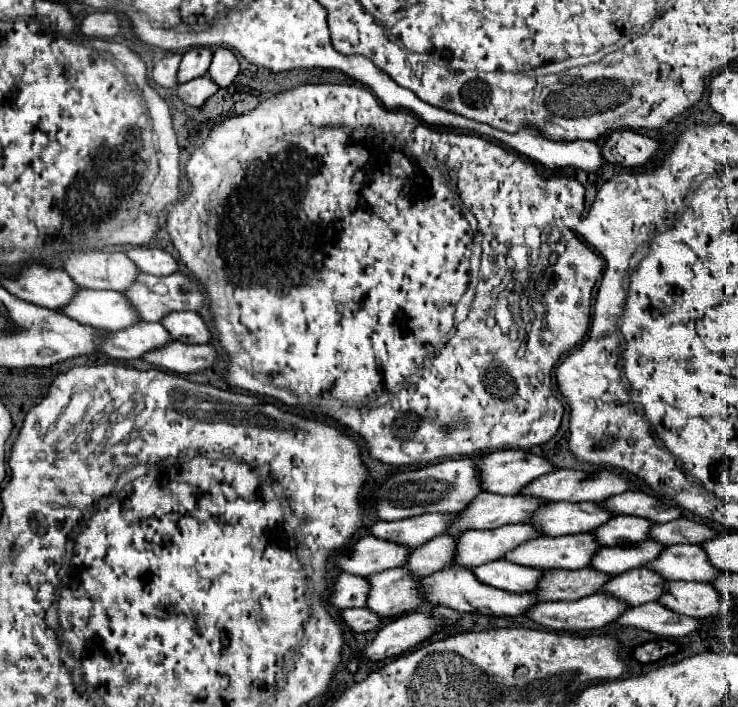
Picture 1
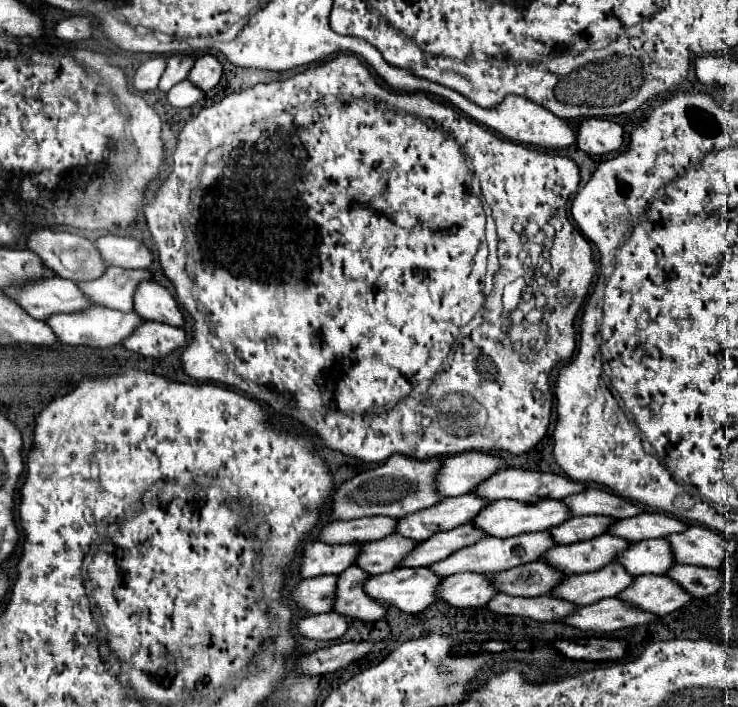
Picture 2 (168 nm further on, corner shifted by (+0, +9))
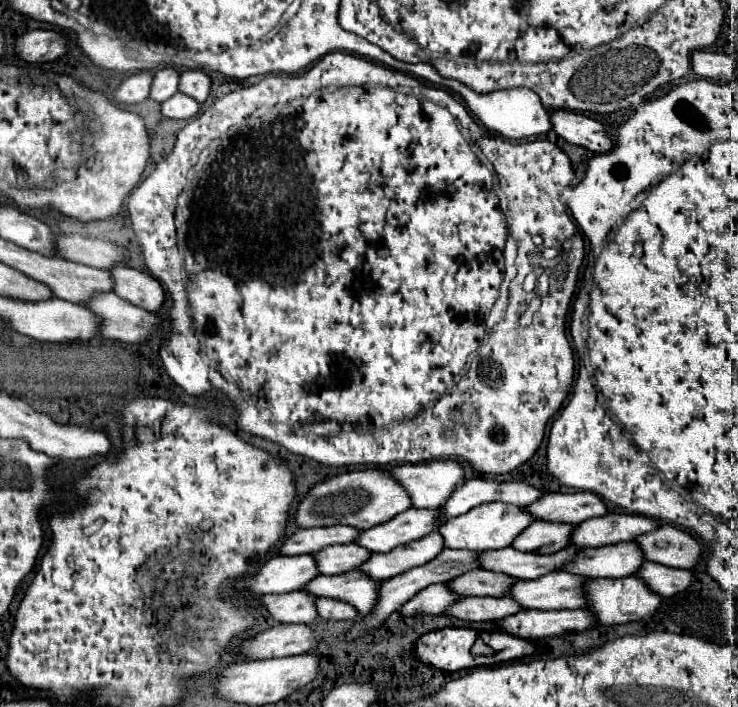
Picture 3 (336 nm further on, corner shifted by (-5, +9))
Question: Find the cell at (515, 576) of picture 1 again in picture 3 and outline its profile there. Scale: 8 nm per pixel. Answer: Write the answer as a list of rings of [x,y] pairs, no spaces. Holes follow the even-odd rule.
[[[429,585],[423,591],[419,591],[413,599],[409,599],[401,609],[401,617],[413,617],[413,615],[441,615],[445,607],[449,607],[453,601],[457,601],[459,595],[449,593],[449,587],[445,585]]]

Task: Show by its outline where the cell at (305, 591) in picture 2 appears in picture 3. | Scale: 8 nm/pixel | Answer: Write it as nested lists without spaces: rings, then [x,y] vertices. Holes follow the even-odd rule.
[[[291,591],[283,595],[261,595],[257,601],[277,623],[303,623],[309,625],[317,619],[313,611],[315,599],[303,591]]]

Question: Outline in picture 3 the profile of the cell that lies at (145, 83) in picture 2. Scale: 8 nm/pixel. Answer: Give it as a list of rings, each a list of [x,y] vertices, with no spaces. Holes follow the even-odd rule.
[[[135,73],[129,75],[115,91],[113,91],[113,101],[119,105],[135,105],[141,103],[149,97],[149,87],[153,81],[153,73]]]

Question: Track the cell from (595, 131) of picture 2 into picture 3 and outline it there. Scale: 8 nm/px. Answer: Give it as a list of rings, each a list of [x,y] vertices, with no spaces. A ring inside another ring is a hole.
[[[563,109],[553,111],[551,125],[559,137],[563,137],[565,141],[569,141],[573,145],[585,147],[589,151],[603,153],[613,147],[609,135],[605,133],[605,127],[599,121],[589,119],[581,113],[571,113],[571,111],[563,111]]]

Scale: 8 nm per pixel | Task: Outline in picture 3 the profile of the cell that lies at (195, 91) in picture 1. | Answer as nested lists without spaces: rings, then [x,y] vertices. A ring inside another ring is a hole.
[[[175,93],[171,99],[161,103],[161,113],[167,119],[189,119],[199,113],[199,105],[197,105],[197,101],[189,99],[187,95]]]

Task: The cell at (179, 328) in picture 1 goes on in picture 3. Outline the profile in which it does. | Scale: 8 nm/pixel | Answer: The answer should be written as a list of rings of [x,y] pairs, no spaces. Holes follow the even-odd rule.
[[[113,265],[107,271],[111,273],[113,293],[117,297],[121,297],[141,309],[147,309],[147,311],[161,309],[161,305],[165,301],[165,293],[163,293],[161,285],[157,283],[157,279],[153,279],[149,273],[131,269],[127,265]]]

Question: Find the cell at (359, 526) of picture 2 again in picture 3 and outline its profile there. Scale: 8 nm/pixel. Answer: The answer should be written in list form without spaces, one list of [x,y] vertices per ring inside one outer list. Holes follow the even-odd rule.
[[[335,525],[335,527],[317,527],[317,529],[299,529],[291,537],[285,539],[285,543],[279,547],[277,555],[309,555],[315,551],[321,551],[329,545],[337,543],[349,543],[349,541],[337,541],[343,537],[357,535],[359,529],[345,527],[345,525]]]

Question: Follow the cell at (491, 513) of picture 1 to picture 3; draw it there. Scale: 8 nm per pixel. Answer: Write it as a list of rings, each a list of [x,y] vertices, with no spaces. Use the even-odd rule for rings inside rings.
[[[407,509],[397,517],[389,519],[387,523],[361,531],[355,543],[359,547],[365,547],[371,553],[387,553],[387,551],[393,551],[393,547],[411,543],[413,539],[421,539],[421,535],[427,535],[429,531],[439,529],[441,523],[443,521],[439,519],[439,509],[435,511]]]

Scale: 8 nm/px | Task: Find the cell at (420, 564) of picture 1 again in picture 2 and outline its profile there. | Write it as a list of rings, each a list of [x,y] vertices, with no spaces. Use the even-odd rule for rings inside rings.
[[[394,533],[394,535],[388,535],[388,539],[366,543],[362,547],[362,553],[356,565],[368,571],[370,575],[382,575],[398,569],[400,561],[404,561],[404,555],[410,555],[410,551],[414,551],[416,545],[418,545],[416,541]]]

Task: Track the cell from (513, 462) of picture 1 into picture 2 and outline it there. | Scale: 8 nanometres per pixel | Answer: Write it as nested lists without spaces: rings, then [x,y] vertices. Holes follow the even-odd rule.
[[[466,451],[460,455],[444,457],[438,475],[438,491],[444,497],[472,493],[500,469],[506,469],[506,461],[494,453]]]

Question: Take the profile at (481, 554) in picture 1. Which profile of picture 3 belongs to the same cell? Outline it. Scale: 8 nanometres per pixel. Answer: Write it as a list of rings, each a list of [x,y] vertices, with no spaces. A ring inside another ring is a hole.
[[[431,531],[429,535],[413,543],[401,545],[389,553],[373,553],[357,569],[369,579],[381,581],[381,579],[389,579],[391,575],[399,575],[401,571],[409,571],[409,567],[429,563],[429,559],[433,559],[437,551],[443,551],[443,539],[437,531]]]

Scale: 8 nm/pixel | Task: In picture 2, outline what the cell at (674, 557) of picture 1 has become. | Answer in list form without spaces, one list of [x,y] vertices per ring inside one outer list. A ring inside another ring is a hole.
[[[648,539],[634,543],[634,547],[622,553],[618,563],[622,563],[632,575],[662,575],[676,565],[676,559],[668,539]]]

